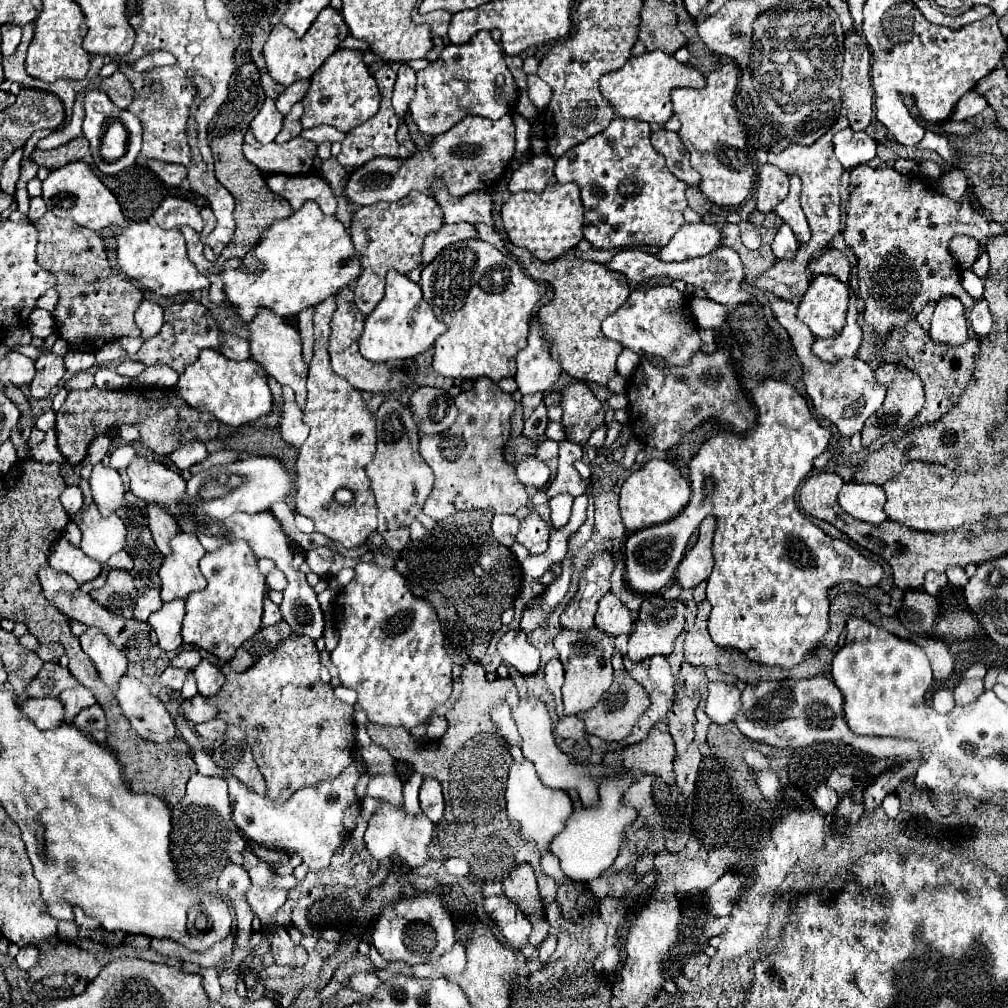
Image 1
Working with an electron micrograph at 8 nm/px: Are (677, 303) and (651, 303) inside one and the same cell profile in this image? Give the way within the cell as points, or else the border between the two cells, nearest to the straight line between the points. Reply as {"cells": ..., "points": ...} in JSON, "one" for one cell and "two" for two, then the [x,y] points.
{"cells":"one","points":[[677,300],[657,294]]}

